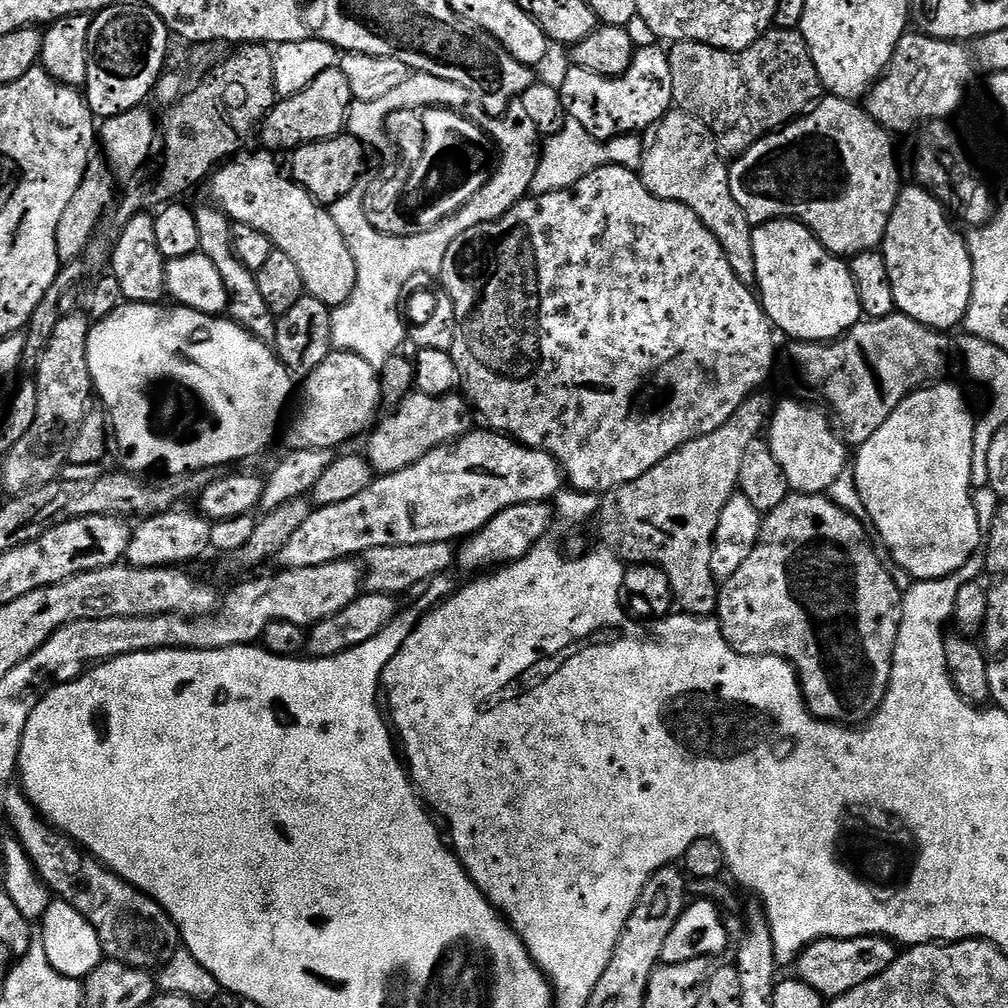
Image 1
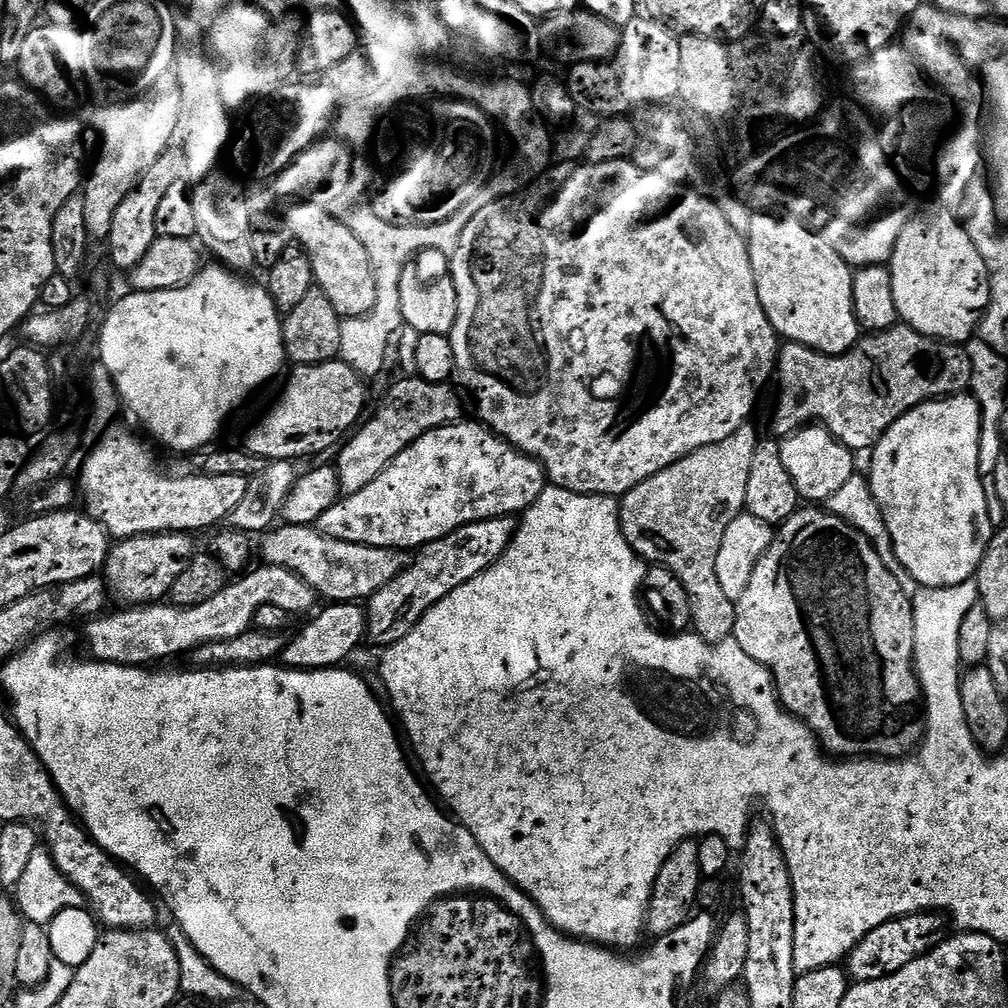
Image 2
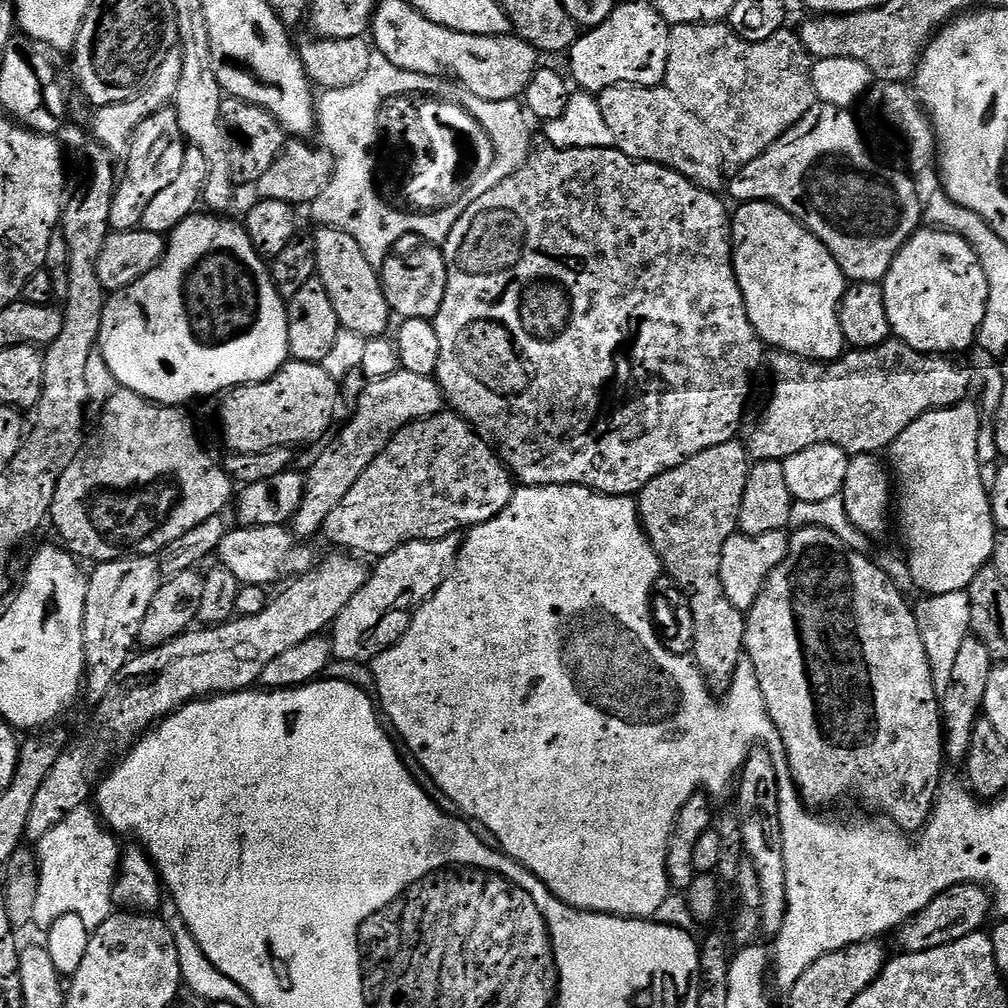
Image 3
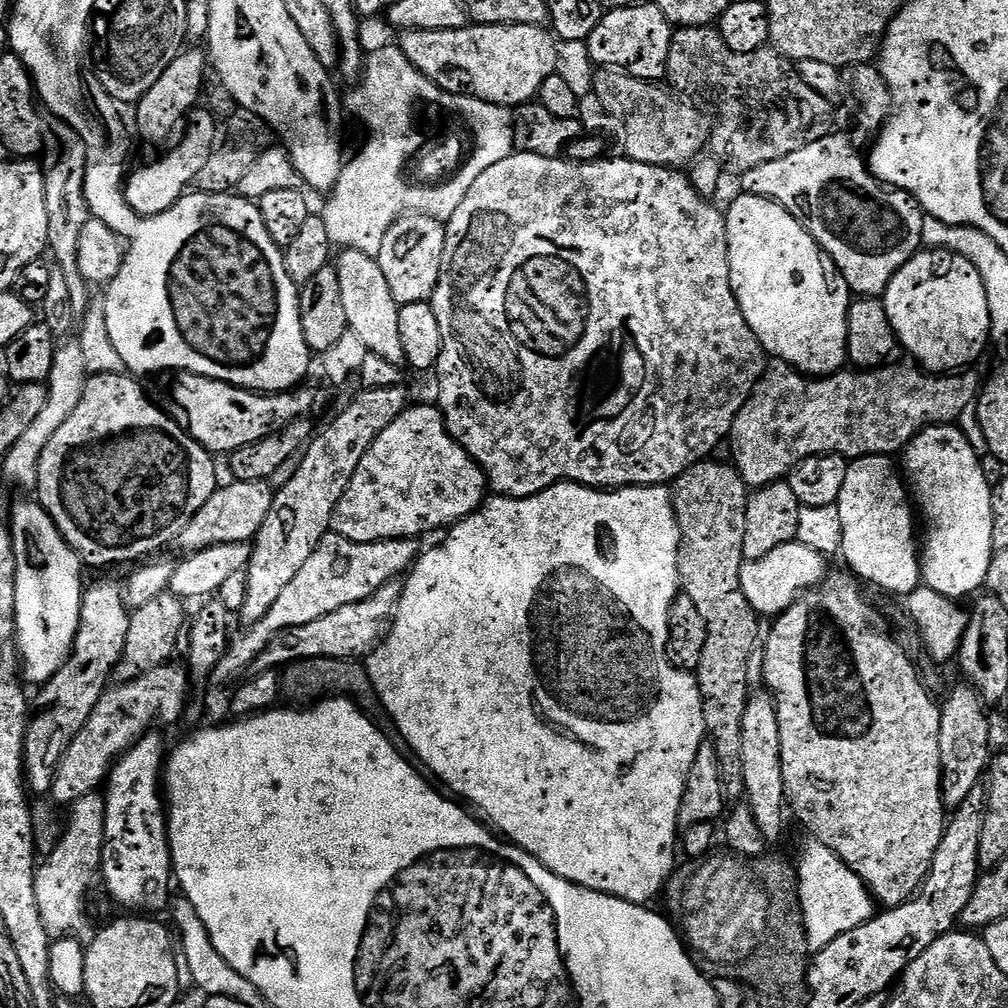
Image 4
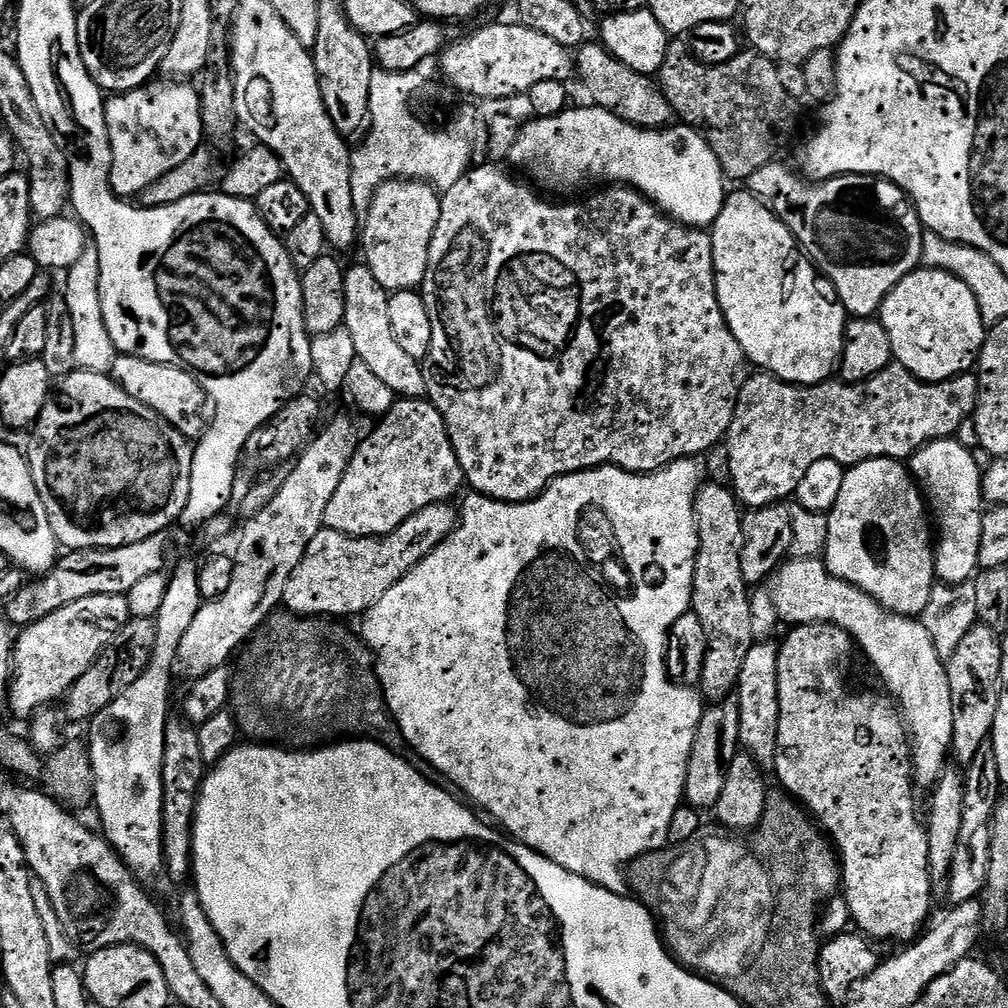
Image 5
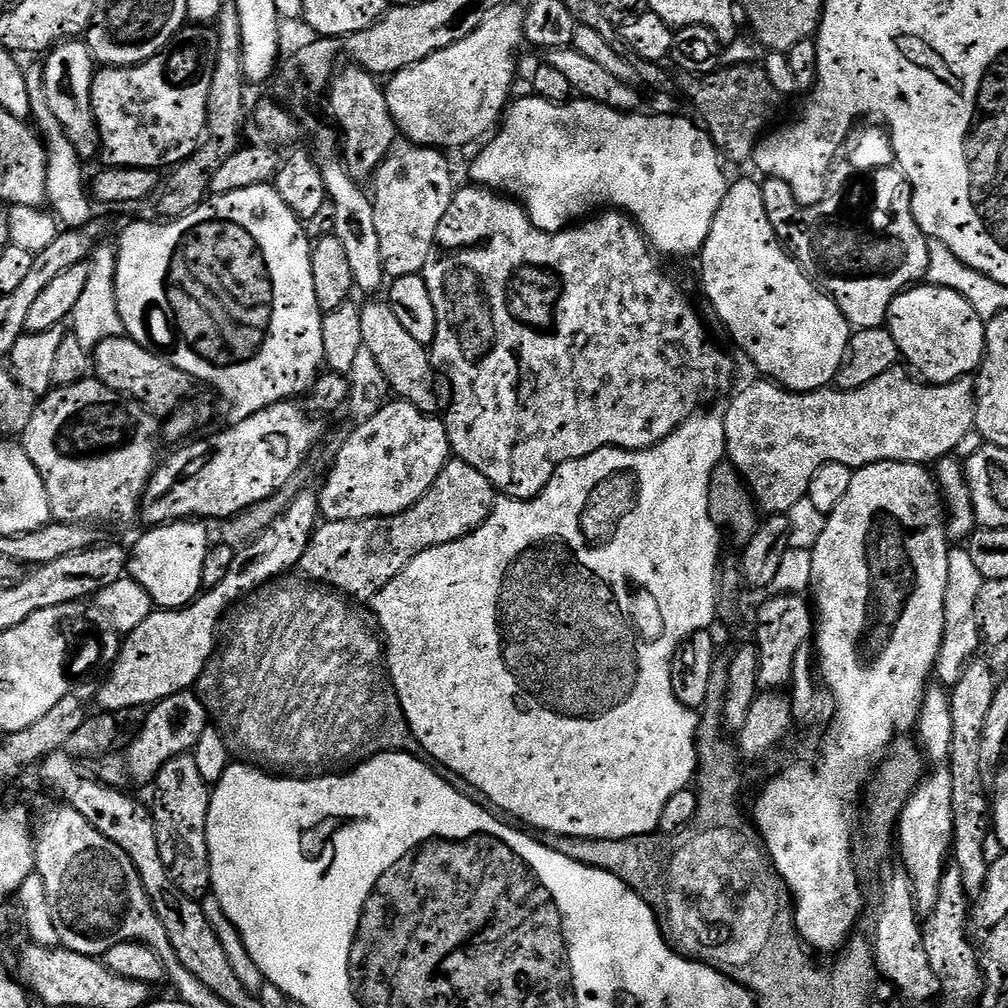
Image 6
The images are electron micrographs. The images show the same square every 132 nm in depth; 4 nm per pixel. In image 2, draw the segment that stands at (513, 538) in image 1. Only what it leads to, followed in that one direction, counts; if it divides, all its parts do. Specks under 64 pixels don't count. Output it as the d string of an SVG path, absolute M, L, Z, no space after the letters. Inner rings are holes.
M499 516L493 520L479 520L450 534L425 544L411 557L408 565L393 581L386 583L380 590L366 600L368 628L366 640L370 645L377 644L380 650L389 648L394 642L406 638L410 630L435 604L442 602L446 594L458 590L470 578L486 571L502 555L516 532L516 516Z

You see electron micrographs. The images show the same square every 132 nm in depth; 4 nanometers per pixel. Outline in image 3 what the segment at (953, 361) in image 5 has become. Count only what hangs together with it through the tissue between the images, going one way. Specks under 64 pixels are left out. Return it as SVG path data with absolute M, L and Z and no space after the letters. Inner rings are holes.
M931 226L917 230L900 247L900 253L884 275L882 287L886 298L886 318L890 318L892 336L906 346L925 354L956 354L952 352L967 353L977 343L980 327L986 318L988 283L974 250L958 234Z

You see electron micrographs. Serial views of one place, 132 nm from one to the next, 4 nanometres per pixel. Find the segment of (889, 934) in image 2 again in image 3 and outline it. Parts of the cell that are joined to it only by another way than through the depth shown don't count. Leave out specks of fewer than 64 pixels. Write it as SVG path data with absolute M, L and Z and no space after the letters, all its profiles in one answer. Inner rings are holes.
M959 884L950 890L946 890L942 894L938 894L938 898L934 898L925 908L918 913L917 916L911 916L907 924L899 929L900 944L905 953L925 952L926 950L934 950L938 946L950 946L950 942L958 942L958 938L966 938L970 934L981 931L988 920L988 915L993 915L994 901L987 887L979 884Z

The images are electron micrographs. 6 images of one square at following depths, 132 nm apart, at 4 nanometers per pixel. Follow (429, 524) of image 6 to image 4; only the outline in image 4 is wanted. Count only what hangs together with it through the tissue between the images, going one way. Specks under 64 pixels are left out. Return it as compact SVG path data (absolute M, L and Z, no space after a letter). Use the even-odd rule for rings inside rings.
M329 531L316 544L316 548L306 558L302 570L294 574L294 579L282 590L278 602L266 610L266 614L257 624L249 624L241 636L231 637L222 662L212 672L211 679L220 684L228 684L231 680L239 681L245 671L251 669L253 662L268 648L268 644L282 630L294 626L306 626L306 622L315 622L325 614L334 614L334 610L342 610L342 606L350 606L354 602L362 602L374 594L374 590L382 590L386 582L403 577L418 559L417 541L412 538L402 540L379 540L373 544L359 544L353 540L342 538L338 533Z

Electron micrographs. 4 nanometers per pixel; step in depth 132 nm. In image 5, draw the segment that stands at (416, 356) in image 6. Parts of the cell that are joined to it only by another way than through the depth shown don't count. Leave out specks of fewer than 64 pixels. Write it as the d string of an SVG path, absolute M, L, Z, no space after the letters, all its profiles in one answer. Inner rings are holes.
M359 262L349 267L344 274L344 293L346 294L346 314L344 326L354 337L356 359L369 367L382 382L389 387L392 394L400 398L418 400L427 397L428 378L421 361L410 358L402 346L398 346L398 338L394 338L394 330L390 326L389 293L374 278L367 263Z

